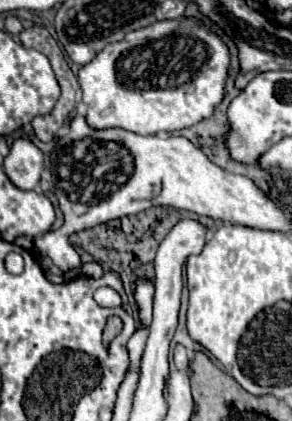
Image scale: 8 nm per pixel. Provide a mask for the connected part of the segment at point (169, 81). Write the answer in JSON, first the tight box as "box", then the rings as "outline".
{"box":[78,18,230,134],"outline":[[[178,18],[178,20],[154,22],[152,26],[146,26],[144,30],[128,32],[128,36],[120,42],[108,44],[92,62],[82,66],[82,70],[78,72],[78,80],[80,80],[80,88],[82,88],[82,100],[84,100],[84,104],[88,104],[86,120],[92,128],[98,128],[98,130],[100,128],[124,128],[124,130],[130,130],[130,132],[136,132],[136,134],[160,134],[160,132],[176,132],[176,130],[182,130],[182,128],[190,128],[190,126],[198,124],[202,118],[212,116],[216,106],[224,100],[228,70],[230,70],[230,50],[228,50],[228,46],[224,44],[224,40],[218,34],[214,34],[210,28],[206,28],[198,20]]]}

